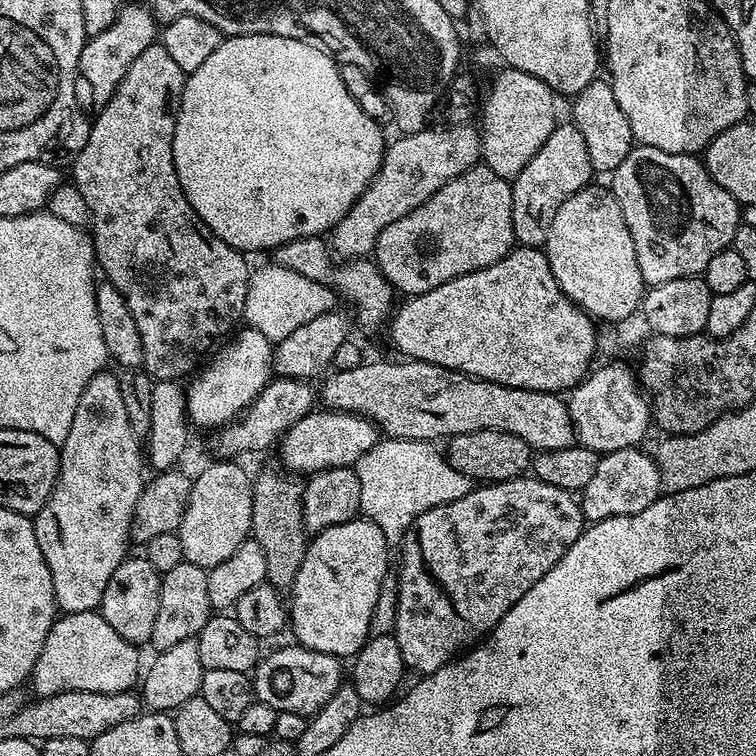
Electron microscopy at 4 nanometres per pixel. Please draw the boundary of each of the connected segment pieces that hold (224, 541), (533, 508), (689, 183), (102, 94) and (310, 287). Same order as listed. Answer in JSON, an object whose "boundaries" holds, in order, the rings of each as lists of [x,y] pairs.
{"boundaries":[[[[220,458],[215,462],[195,473],[178,529],[185,561],[206,570],[218,566],[218,562],[226,562],[252,535],[253,477],[247,476],[231,459]]],[[[531,474],[516,476],[513,480],[481,483],[473,487],[472,492],[466,494],[466,498],[458,498],[458,502],[446,502],[442,506],[434,506],[426,510],[426,514],[419,516],[412,523],[411,530],[404,535],[402,541],[404,549],[400,552],[400,576],[398,575],[396,585],[398,614],[394,635],[398,642],[398,650],[402,650],[405,669],[412,669],[423,674],[437,672],[442,666],[446,666],[450,661],[467,652],[477,642],[483,641],[484,637],[492,631],[492,627],[514,606],[514,602],[518,602],[518,598],[522,598],[522,594],[526,594],[526,590],[530,590],[534,582],[541,580],[560,561],[562,554],[566,554],[566,550],[574,546],[574,542],[578,542],[585,527],[584,511],[580,509],[580,501],[573,493],[558,490],[558,486],[550,486],[550,482],[537,480]]],[[[636,146],[633,147],[630,154],[626,154],[626,158],[622,158],[622,166],[618,166],[616,171],[611,173],[610,180],[612,180],[610,191],[614,194],[618,206],[622,206],[622,218],[626,218],[630,238],[634,238],[634,254],[638,254],[638,270],[642,270],[645,285],[674,282],[674,278],[701,275],[706,270],[706,262],[710,262],[710,258],[714,258],[714,254],[718,254],[718,250],[729,247],[734,234],[740,229],[742,223],[741,205],[737,204],[730,194],[726,194],[726,190],[722,190],[722,186],[718,186],[718,182],[714,182],[714,178],[710,178],[710,174],[705,170],[703,163],[695,155],[683,156],[682,154],[670,154],[666,150]]],[[[125,3],[120,9],[118,18],[114,18],[114,22],[110,22],[110,26],[106,26],[106,30],[102,30],[102,34],[91,37],[84,45],[80,55],[79,71],[82,73],[83,83],[85,80],[89,90],[96,95],[97,105],[103,106],[108,103],[114,90],[130,70],[134,58],[138,58],[138,54],[142,54],[142,50],[157,43],[158,21],[152,15],[151,8],[143,3],[140,4]]],[[[268,262],[257,272],[255,269],[248,277],[246,306],[242,320],[247,327],[258,330],[258,334],[262,334],[268,340],[278,342],[294,334],[298,326],[333,311],[337,304],[338,297],[331,288],[314,282],[294,270],[278,266],[275,262]]]]}

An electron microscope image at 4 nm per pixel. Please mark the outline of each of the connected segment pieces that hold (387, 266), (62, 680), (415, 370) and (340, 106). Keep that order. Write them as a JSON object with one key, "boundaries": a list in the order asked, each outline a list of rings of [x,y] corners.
{"boundaries":[[[[475,164],[466,174],[458,174],[442,190],[438,190],[422,206],[410,210],[398,222],[390,222],[382,234],[378,234],[378,242],[374,249],[374,263],[380,267],[380,273],[392,284],[397,293],[404,292],[408,296],[417,296],[426,290],[434,290],[442,286],[442,282],[450,282],[462,274],[470,274],[474,270],[482,270],[494,266],[516,244],[514,234],[514,218],[512,217],[512,186],[503,180],[487,164]]],[[[99,611],[63,613],[50,626],[50,634],[46,634],[42,654],[38,654],[38,662],[32,667],[31,691],[40,698],[53,696],[59,692],[69,692],[70,690],[127,692],[137,687],[142,676],[140,652],[141,649],[137,645],[126,642],[126,638],[122,638],[122,634],[117,634],[110,627],[110,622],[106,622],[106,618],[100,616]]],[[[376,360],[354,366],[354,370],[333,371],[323,377],[324,385],[318,388],[323,407],[333,412],[353,412],[372,421],[385,437],[393,440],[430,440],[466,434],[474,430],[506,430],[506,434],[518,434],[533,450],[562,450],[576,443],[574,426],[565,397],[554,392],[539,392],[525,388],[511,388],[489,380],[478,380],[464,372],[455,372],[442,366],[434,366],[425,360]]],[[[230,36],[221,39],[218,50],[214,50],[214,54],[210,54],[210,58],[206,58],[206,62],[198,66],[198,70],[187,73],[184,89],[180,95],[180,106],[176,110],[172,143],[176,177],[190,206],[196,211],[196,217],[215,236],[222,238],[222,242],[234,246],[239,252],[271,253],[278,246],[294,242],[298,238],[323,237],[331,233],[336,223],[348,213],[354,202],[358,202],[358,198],[378,174],[386,147],[385,129],[377,124],[374,118],[369,118],[362,110],[362,106],[358,106],[358,102],[350,98],[350,94],[346,94],[346,86],[342,86],[337,61],[331,59],[335,60],[325,49],[308,40],[281,36]]]]}

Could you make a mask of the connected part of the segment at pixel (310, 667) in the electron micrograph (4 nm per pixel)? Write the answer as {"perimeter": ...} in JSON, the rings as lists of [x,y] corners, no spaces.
{"perimeter":[[[295,642],[289,644],[289,648],[280,648],[277,652],[270,653],[269,656],[267,653],[256,665],[254,669],[254,696],[255,699],[266,702],[266,706],[274,706],[277,713],[291,710],[294,714],[302,714],[311,718],[316,715],[318,710],[322,710],[322,706],[326,706],[326,702],[330,702],[334,690],[340,688],[342,683],[340,664],[342,664],[342,660],[339,656],[331,656],[330,654],[322,654],[318,650],[301,648]]]}

